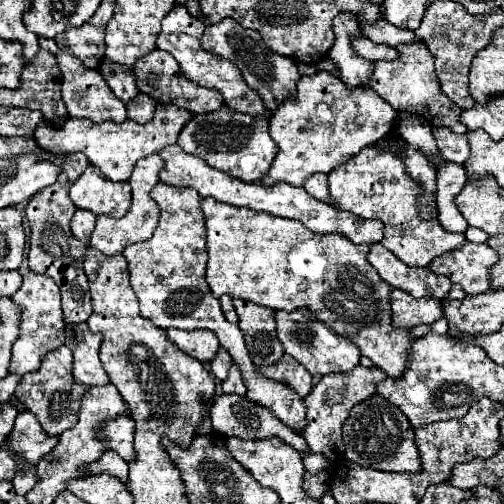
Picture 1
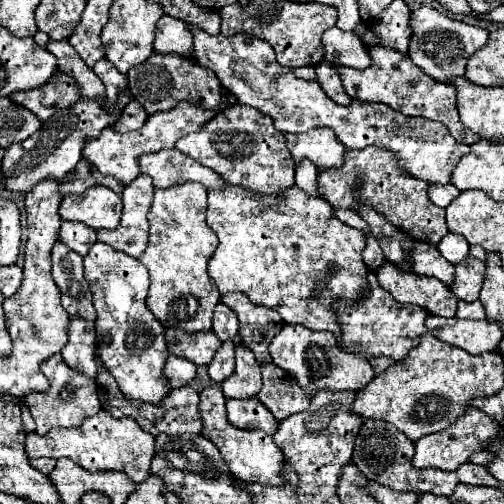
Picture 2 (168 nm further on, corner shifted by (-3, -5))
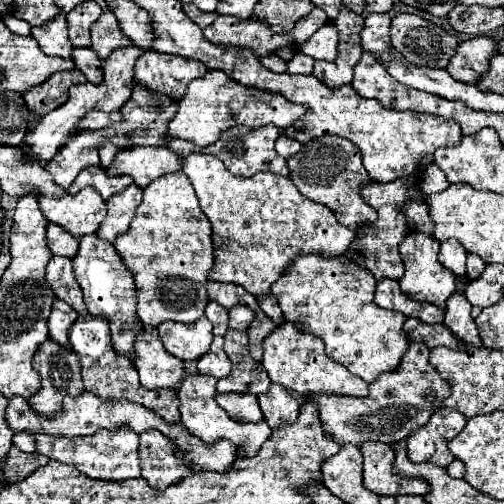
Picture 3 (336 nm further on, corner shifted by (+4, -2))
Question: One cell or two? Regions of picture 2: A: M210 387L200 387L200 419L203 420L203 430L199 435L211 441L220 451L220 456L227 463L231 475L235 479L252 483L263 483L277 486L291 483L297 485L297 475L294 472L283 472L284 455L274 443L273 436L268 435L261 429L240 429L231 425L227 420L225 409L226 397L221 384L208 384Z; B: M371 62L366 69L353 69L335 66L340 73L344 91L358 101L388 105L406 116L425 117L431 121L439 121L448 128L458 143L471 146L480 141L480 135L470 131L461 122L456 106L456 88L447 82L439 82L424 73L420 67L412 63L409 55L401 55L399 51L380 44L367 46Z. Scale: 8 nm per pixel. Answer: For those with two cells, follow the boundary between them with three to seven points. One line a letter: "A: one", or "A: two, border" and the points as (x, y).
A: one
B: one

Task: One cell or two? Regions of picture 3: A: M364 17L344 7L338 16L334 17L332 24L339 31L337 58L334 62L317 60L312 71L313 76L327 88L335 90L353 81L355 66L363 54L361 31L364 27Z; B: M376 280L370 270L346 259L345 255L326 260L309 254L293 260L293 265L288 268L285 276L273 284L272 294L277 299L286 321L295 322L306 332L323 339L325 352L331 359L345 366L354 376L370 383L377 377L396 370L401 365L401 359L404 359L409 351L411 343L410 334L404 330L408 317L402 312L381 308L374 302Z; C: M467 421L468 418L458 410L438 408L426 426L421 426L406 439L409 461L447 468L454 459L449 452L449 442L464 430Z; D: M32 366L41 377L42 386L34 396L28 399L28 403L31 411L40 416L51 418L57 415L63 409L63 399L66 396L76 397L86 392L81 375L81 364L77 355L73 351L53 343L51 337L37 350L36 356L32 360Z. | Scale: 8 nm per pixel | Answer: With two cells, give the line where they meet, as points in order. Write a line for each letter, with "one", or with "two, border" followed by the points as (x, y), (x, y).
A: one
B: one
C: one
D: one

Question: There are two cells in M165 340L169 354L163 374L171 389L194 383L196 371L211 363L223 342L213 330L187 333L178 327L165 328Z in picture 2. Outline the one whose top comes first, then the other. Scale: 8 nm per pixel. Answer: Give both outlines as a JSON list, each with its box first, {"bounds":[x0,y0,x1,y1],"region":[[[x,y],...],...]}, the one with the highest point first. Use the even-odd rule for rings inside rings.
[{"bounds":[165,327,223,368],"region":[[[178,327],[165,328],[165,340],[169,354],[188,359],[198,368],[206,368],[211,363],[223,342],[213,330],[187,333]]]},{"bounds":[163,354,199,389],"region":[[[168,354],[163,368],[164,378],[168,381],[167,386],[171,389],[180,389],[194,383],[192,379],[196,377],[196,371],[199,371],[199,368],[195,363],[174,354]]]}]

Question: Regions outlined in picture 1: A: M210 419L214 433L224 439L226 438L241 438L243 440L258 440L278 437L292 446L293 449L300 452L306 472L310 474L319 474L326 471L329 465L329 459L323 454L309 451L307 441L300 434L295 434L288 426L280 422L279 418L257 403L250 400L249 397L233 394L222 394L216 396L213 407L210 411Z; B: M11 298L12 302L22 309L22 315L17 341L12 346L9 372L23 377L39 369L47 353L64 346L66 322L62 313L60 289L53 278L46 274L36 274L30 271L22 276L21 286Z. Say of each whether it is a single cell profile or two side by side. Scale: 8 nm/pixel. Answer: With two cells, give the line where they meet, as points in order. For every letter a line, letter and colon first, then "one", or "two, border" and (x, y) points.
A: one
B: one

